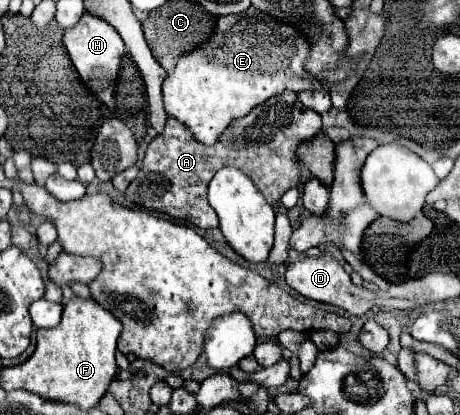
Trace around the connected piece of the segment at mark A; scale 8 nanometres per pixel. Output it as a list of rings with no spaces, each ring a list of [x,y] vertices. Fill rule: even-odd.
[[[285,91],[257,105],[245,117],[233,121],[221,135],[215,147],[207,147],[193,139],[193,135],[173,117],[167,119],[163,133],[159,133],[147,147],[143,167],[137,179],[127,187],[125,197],[143,209],[155,209],[183,219],[195,227],[209,229],[217,227],[217,213],[207,203],[207,185],[217,169],[233,165],[241,169],[255,187],[265,195],[267,203],[273,205],[281,195],[299,185],[299,143],[315,137],[321,131],[321,115],[309,111],[293,91]]]

